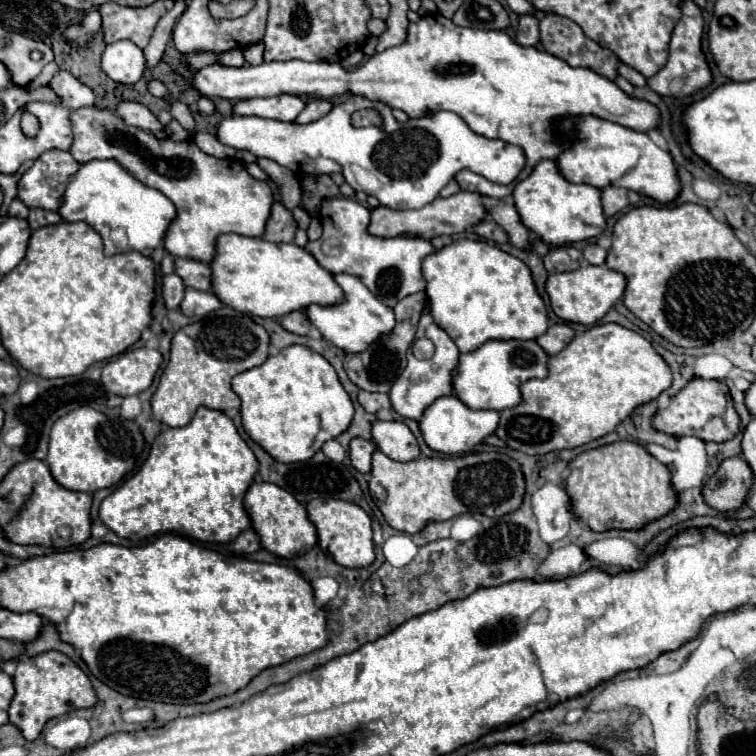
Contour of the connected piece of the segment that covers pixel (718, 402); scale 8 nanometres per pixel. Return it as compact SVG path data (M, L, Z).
M692 378L678 394L670 398L670 406L652 416L652 428L670 436L696 436L706 442L726 442L740 432L740 418L732 406L728 386L720 380Z

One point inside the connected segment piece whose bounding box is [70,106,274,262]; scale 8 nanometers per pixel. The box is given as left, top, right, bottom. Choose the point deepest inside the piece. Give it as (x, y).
(212, 197)

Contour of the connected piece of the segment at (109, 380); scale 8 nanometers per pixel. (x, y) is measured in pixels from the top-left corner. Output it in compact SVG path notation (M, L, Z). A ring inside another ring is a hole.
M152 348L128 350L102 368L102 386L110 394L134 396L150 388L162 364L162 354Z

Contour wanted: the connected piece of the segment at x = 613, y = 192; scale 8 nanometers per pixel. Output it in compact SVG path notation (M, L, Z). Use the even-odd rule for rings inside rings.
M606 186L602 192L602 208L606 216L614 216L630 206L636 206L640 202L640 196L634 190L624 190L616 186Z

